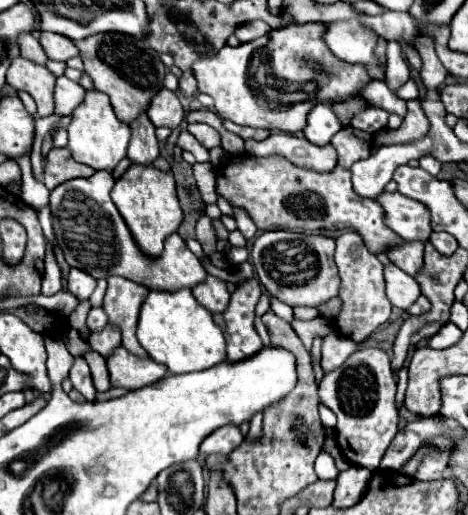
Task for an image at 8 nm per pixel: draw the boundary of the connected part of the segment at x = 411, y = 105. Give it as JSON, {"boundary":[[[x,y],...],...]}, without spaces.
{"boundary":[[[408,100],[408,114],[398,130],[384,130],[376,134],[376,142],[382,146],[388,144],[404,144],[410,140],[418,140],[428,132],[428,118],[424,118],[424,110],[420,106],[420,100]]]}

